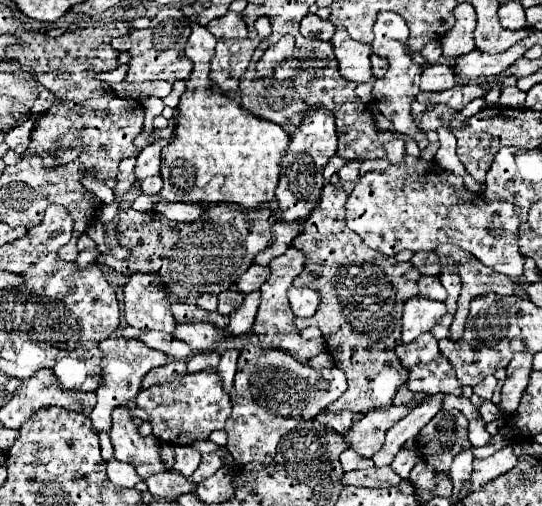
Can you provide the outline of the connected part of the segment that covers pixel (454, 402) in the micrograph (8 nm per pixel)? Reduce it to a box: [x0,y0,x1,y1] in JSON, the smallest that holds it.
[444,396,482,420]

